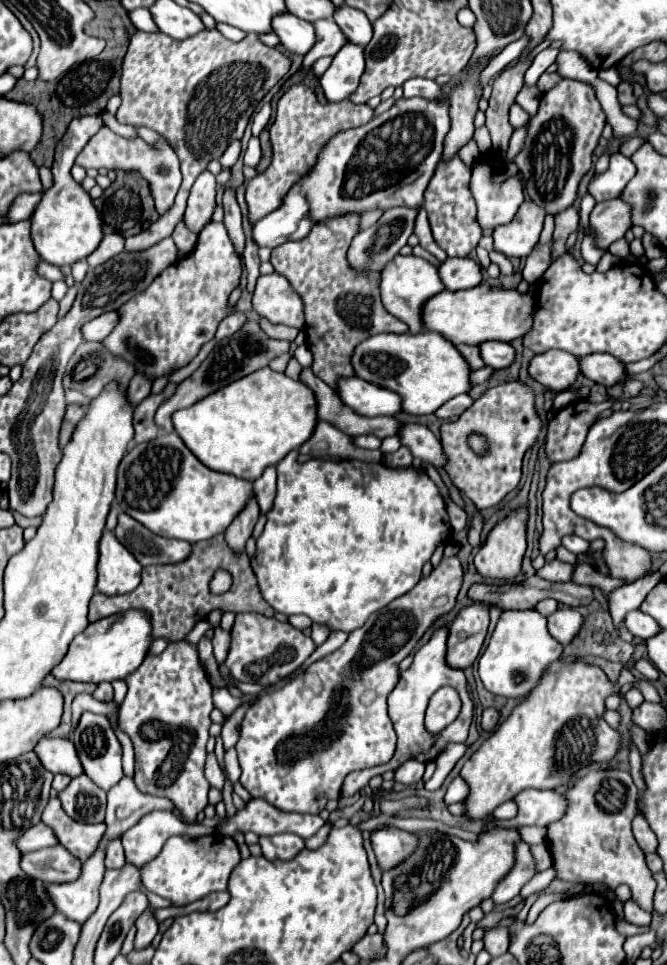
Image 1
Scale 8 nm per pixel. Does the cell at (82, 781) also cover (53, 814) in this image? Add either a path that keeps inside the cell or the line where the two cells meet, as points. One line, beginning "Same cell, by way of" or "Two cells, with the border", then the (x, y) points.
Two cells, with the border (57, 794), (60, 803), (62, 804), (63, 810), (73, 820), (78, 820), (79, 822), (84, 823), (104, 822)

